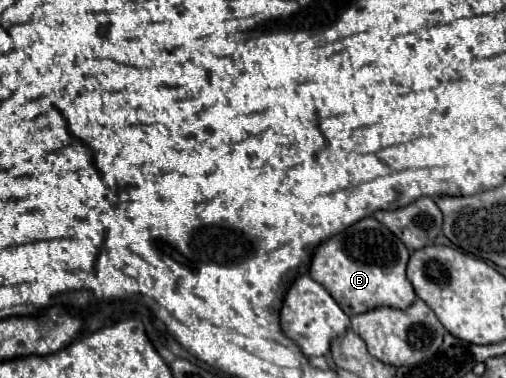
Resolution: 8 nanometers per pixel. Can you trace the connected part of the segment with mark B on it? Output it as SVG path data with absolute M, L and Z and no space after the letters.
M369 216L323 242L313 256L309 276L327 288L347 316L363 314L381 306L403 310L417 298L405 276L407 260L409 252L405 244L391 230Z

